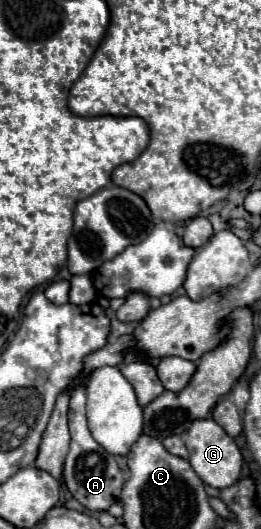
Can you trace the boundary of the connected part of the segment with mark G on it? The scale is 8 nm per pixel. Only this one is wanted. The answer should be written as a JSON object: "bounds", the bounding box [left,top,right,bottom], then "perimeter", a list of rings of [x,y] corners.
{"bounds":[184,418,242,490],"perimeter":[[[212,418],[194,420],[184,434],[184,442],[190,452],[190,464],[194,472],[204,480],[204,484],[222,490],[238,482],[240,470],[242,470],[242,454],[236,442]]]}

